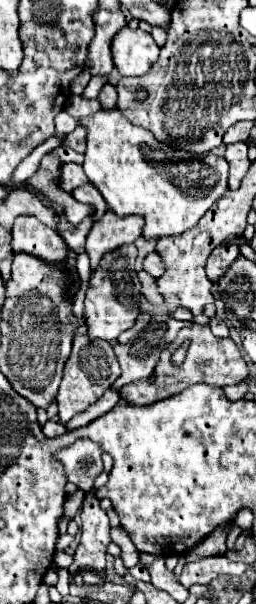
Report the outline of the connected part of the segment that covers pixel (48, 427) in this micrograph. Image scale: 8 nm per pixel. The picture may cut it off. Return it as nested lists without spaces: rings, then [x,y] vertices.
[[[54,416],[54,418],[50,418],[50,420],[42,426],[42,432],[44,432],[48,438],[52,438],[52,436],[64,434],[64,432],[66,432],[66,426],[58,420],[58,416]]]

